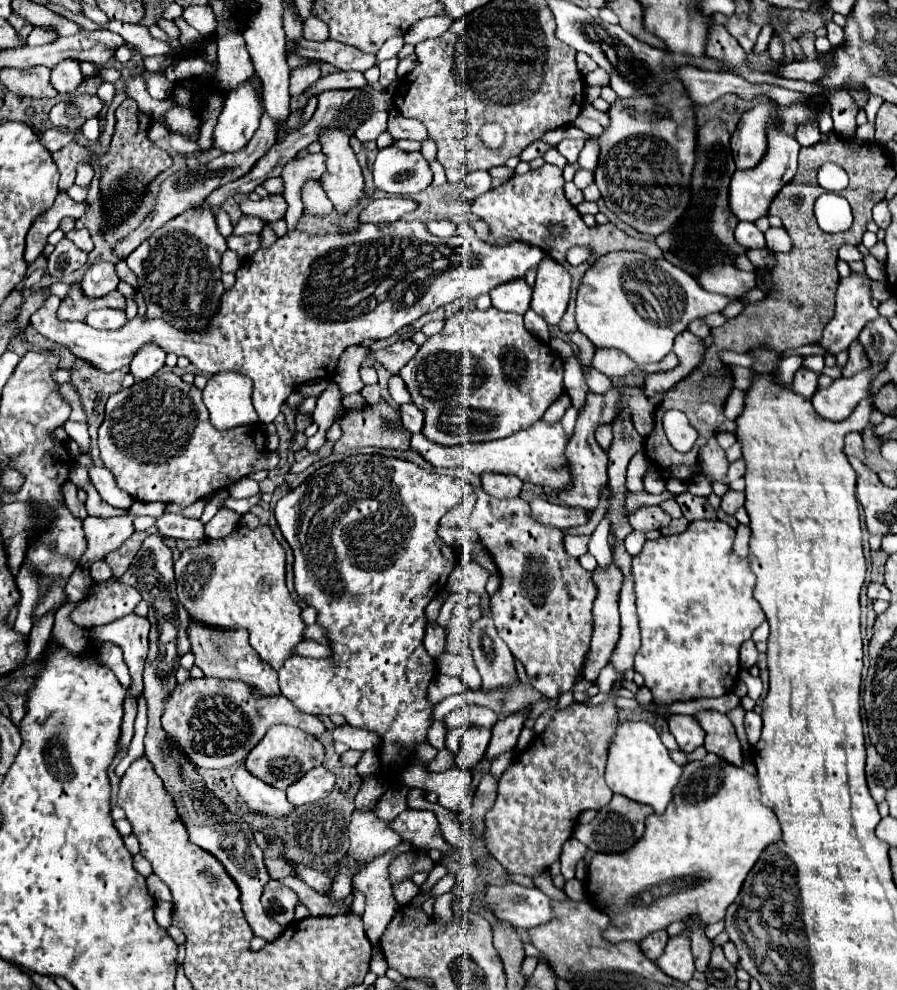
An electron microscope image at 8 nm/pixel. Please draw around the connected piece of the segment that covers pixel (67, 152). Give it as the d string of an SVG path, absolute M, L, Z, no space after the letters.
M72 142L68 146L64 146L62 150L52 154L52 160L60 172L58 186L61 192L66 192L75 183L76 164L88 162L88 154L90 152L84 146L72 144Z

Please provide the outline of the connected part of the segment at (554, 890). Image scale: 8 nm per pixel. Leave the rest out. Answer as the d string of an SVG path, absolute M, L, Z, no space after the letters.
M546 870L546 872L542 872L542 874L539 874L536 878L533 878L533 881L538 889L542 890L542 892L550 896L552 899L559 901L568 899L565 892L553 884L549 870Z

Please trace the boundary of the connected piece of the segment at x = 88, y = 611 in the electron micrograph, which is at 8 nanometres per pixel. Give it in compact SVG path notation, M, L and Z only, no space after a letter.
M108 580L92 588L86 602L74 610L72 620L84 628L100 626L130 614L140 600L142 596L136 592L136 588Z

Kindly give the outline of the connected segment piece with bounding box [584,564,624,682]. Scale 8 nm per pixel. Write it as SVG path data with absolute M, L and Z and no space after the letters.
M610 564L608 568L596 568L592 572L592 580L598 588L598 596L594 600L594 634L592 634L592 644L590 644L590 654L588 654L588 660L586 660L586 666L584 666L584 678L588 682L596 682L600 670L608 664L610 660L610 654L614 650L614 644L618 642L618 632L620 632L620 616L618 616L618 590L622 586L622 572L616 564Z

